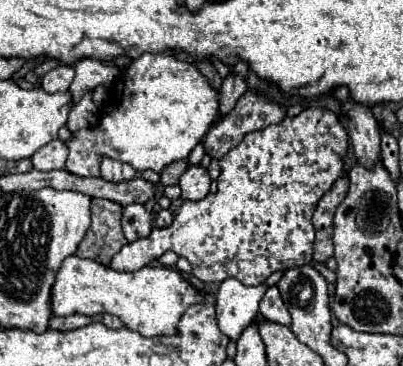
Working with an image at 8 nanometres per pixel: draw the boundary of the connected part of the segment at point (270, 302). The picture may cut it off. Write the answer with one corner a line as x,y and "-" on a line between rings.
271,286
265,292
265,296
259,304
259,316
267,322
275,322
275,324
281,324
281,326
291,324
291,316
289,316
289,312
287,312
287,308
285,308
281,296
279,296
277,286

